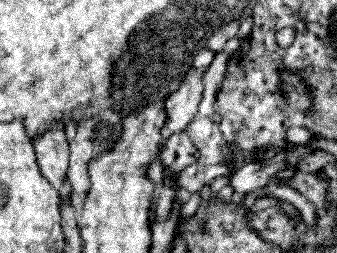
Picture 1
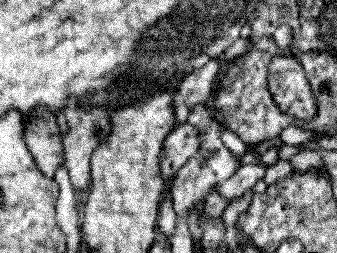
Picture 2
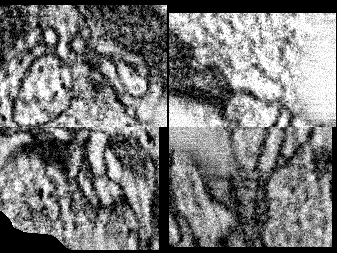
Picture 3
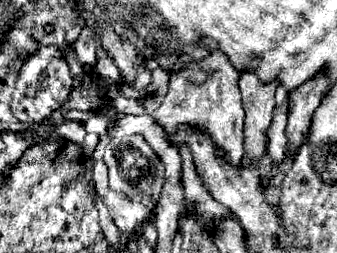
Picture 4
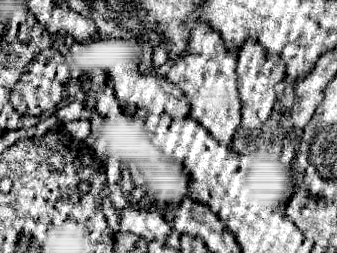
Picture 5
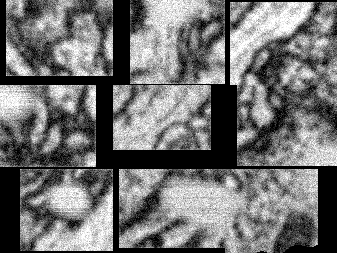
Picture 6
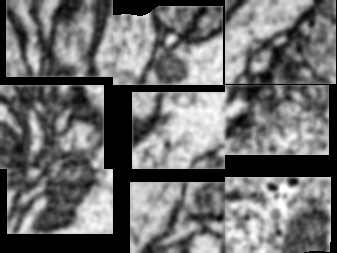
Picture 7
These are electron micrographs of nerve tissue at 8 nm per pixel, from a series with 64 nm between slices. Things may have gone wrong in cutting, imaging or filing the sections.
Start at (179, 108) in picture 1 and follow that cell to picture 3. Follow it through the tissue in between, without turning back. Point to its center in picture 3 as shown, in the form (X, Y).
(134, 85)

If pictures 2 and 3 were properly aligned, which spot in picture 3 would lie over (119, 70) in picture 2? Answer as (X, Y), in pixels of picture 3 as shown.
(211, 79)

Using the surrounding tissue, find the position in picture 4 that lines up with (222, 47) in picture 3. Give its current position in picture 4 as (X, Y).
(227, 39)

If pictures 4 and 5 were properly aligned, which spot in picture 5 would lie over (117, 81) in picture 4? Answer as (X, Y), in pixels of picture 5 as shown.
(118, 75)

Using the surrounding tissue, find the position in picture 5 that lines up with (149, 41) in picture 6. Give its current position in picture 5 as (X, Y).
(209, 41)

